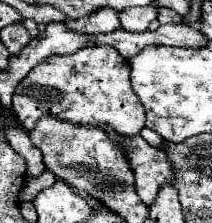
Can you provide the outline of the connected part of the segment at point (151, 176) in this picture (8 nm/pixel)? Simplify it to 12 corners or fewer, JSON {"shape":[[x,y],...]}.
{"shape":[[102,130],[124,150],[136,194],[150,206],[172,168],[160,148],[140,134]]}

